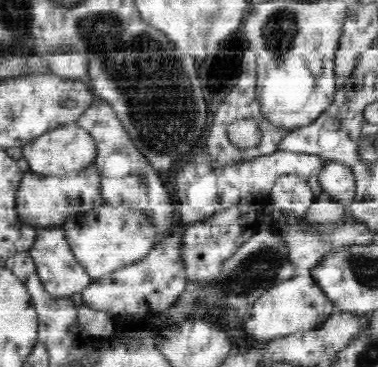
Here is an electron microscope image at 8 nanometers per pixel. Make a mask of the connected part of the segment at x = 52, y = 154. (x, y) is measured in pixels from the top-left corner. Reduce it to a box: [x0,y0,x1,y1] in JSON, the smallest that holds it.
[22,124,96,176]

